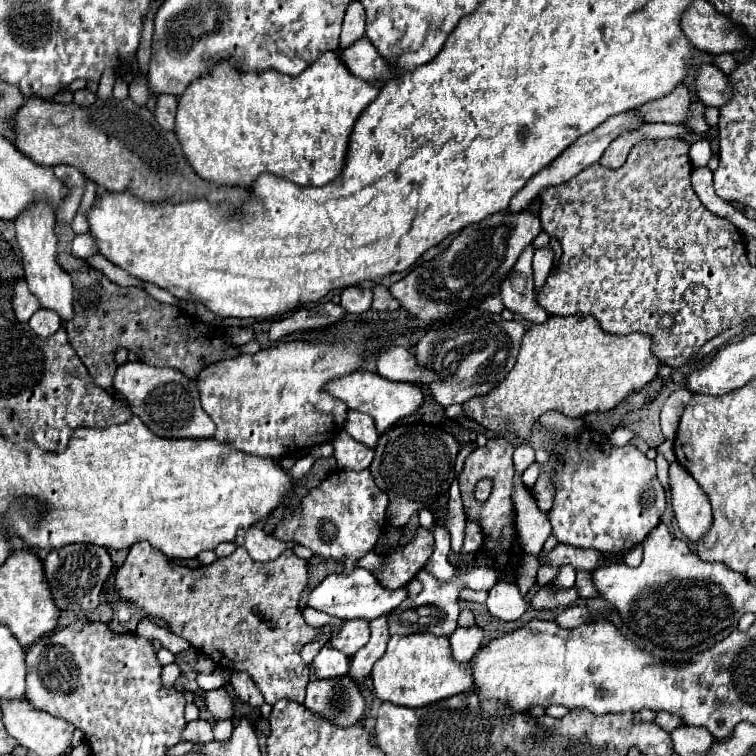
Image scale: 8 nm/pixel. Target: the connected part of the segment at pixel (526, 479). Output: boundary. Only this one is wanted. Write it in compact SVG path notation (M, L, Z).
M533 462L533 464L523 472L523 484L525 484L525 488L527 488L529 492L533 490L537 476L539 476L539 464L537 464L537 462Z

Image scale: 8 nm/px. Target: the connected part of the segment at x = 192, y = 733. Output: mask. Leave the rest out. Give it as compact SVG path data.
M195 720L195 722L189 722L187 728L183 730L183 740L191 740L191 742L201 742L201 744L207 744L213 740L213 724L209 720Z

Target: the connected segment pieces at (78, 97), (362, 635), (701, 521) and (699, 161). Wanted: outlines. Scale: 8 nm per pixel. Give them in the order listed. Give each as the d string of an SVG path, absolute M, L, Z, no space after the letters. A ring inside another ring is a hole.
M83 88L83 90L77 90L75 92L75 104L79 104L79 106L89 106L89 104L93 104L97 100L97 96L89 90L89 88Z
M361 618L343 620L341 628L337 632L333 632L329 638L329 646L345 652L347 656L353 656L367 642L369 642L369 622L361 620Z
M679 462L669 464L669 484L679 530L697 542L711 526L711 504L695 478Z
M699 140L699 142L691 144L689 158L691 158L691 164L693 164L695 168L697 168L697 166L707 166L707 162L709 162L709 158L711 158L709 142L707 142L707 140Z

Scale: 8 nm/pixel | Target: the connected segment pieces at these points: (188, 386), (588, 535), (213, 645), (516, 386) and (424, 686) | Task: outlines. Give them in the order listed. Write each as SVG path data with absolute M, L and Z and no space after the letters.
M125 362L117 368L113 388L131 404L131 412L139 416L151 432L163 438L213 438L215 424L201 408L195 380L183 376L173 368L155 368L143 362Z
M585 428L575 436L567 436L567 446L563 454L555 456L553 464L553 508L549 512L549 522L553 526L553 536L561 544L575 548L593 548L605 556L621 558L633 546L641 544L645 536L659 524L665 510L665 490L655 474L655 462L649 460L635 446L613 446L609 438L601 432Z
M139 542L129 550L125 564L117 570L113 586L121 598L135 602L147 614L169 622L169 628L177 636L183 636L193 648L211 656L215 664L221 664L221 668L247 672L261 690L267 704L273 706L281 698L303 704L311 665L301 659L301 648L319 632L315 632L317 628L305 624L299 606L301 594L307 588L307 560L299 558L293 550L281 552L277 560L259 564L249 558L245 548L237 548L231 556L219 558L209 566L187 568L167 560L147 542Z
M549 316L545 324L531 326L521 342L517 364L507 378L487 396L479 396L463 404L463 416L475 420L483 428L501 434L517 432L525 440L539 424L539 416L557 410L569 418L583 418L591 412L609 412L623 402L631 392L641 390L657 374L659 360L651 354L651 338L645 334L615 336L601 330L599 322L591 316Z
M409 634L409 636L391 636L385 654L373 666L373 688L379 700L419 708L433 704L437 700L449 698L473 686L471 680L471 660L467 664L459 664L451 656L451 644L445 636L425 634Z

